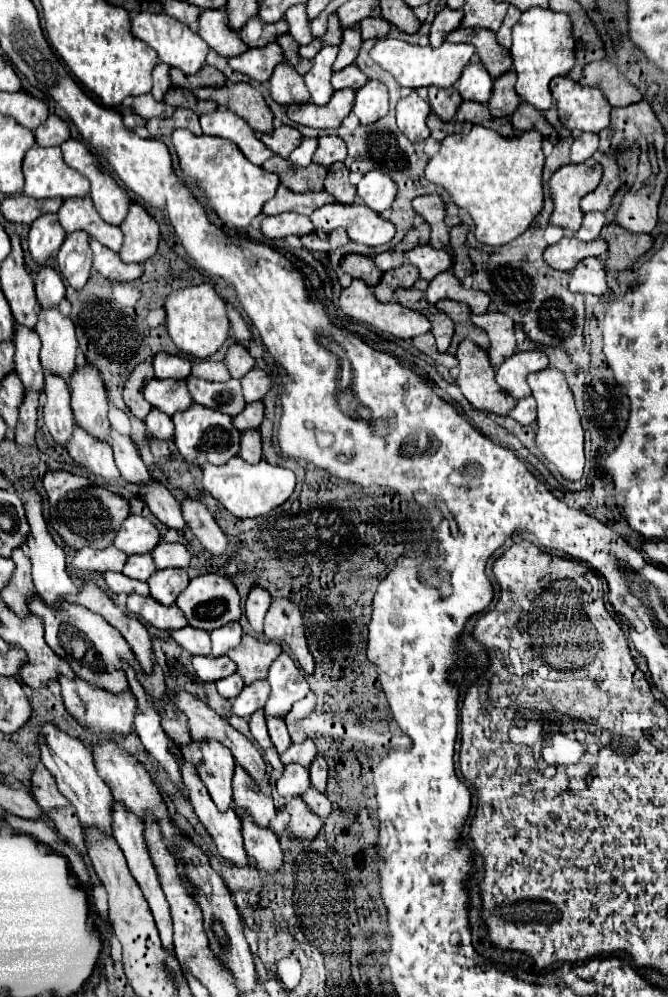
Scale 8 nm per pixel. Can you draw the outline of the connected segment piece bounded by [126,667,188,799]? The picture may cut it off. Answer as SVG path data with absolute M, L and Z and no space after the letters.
M126 667L126 675L128 675L130 689L132 689L132 693L134 693L136 701L138 701L138 711L136 711L136 719L134 719L134 731L142 739L142 745L148 751L148 755L166 769L166 773L168 773L170 781L174 783L174 787L188 799L188 791L184 787L182 773L180 773L180 761L182 761L180 747L176 747L172 743L172 739L166 735L166 731L162 729L160 715L150 705L144 687L136 679L136 673Z

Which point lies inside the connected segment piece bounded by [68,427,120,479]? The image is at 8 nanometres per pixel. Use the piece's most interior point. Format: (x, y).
(85, 450)

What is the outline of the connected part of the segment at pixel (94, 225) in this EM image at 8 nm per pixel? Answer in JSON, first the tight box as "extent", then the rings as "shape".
{"extent":[58,197,122,251],"shape":[[[90,197],[66,199],[58,211],[58,221],[66,233],[86,231],[90,239],[100,241],[104,247],[112,251],[120,251],[122,247],[122,231],[116,225],[110,225],[96,215],[96,209]]]}

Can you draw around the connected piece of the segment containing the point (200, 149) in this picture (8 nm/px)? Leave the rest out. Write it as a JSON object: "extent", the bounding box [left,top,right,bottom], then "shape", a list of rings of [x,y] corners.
{"extent":[172,129,280,227],"shape":[[[178,129],[172,133],[172,145],[178,153],[178,161],[182,167],[182,175],[198,189],[204,191],[208,207],[216,211],[216,215],[234,227],[248,227],[256,215],[262,213],[262,205],[272,199],[276,187],[280,185],[274,173],[264,171],[258,165],[252,165],[238,147],[222,137],[206,137],[192,135],[186,129]]]}

